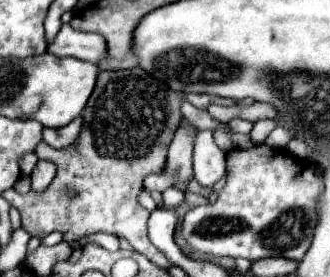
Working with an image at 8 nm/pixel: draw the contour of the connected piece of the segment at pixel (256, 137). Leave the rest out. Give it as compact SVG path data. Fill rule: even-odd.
M259 119L253 123L253 129L251 129L251 141L255 145L261 145L265 143L269 133L277 126L277 123L274 120L269 119Z

